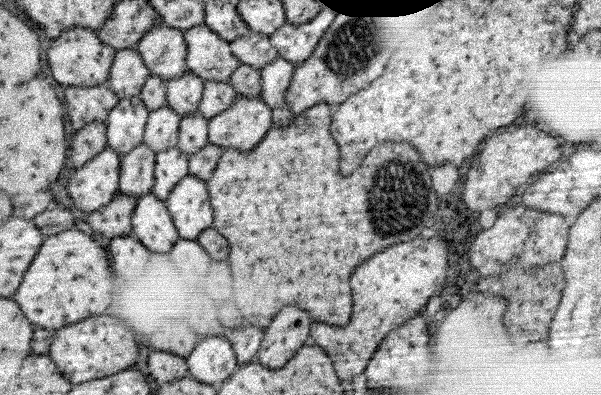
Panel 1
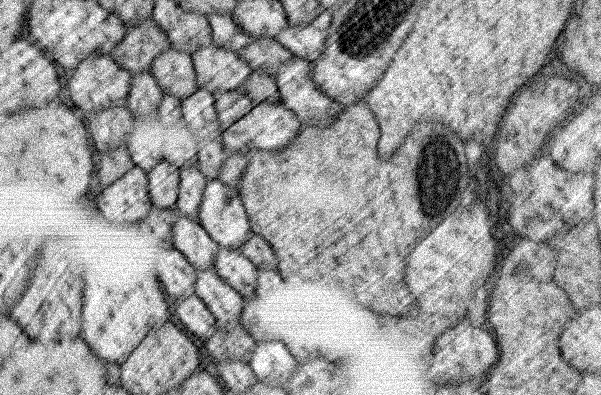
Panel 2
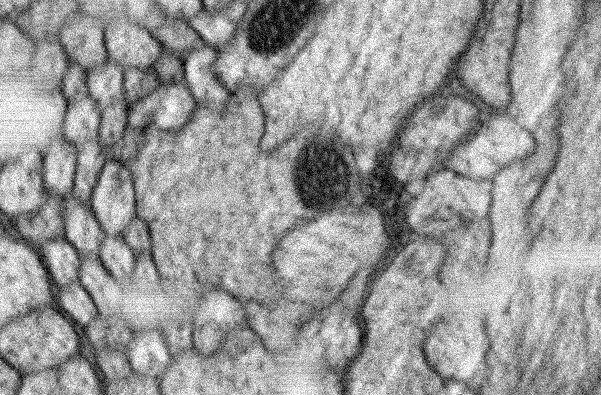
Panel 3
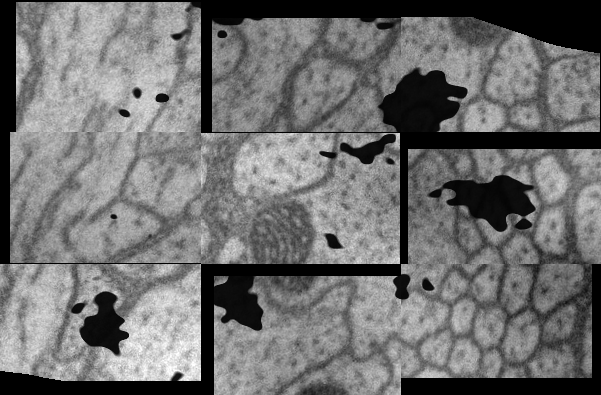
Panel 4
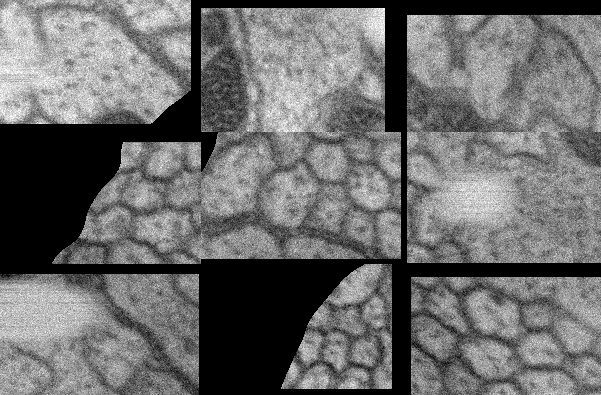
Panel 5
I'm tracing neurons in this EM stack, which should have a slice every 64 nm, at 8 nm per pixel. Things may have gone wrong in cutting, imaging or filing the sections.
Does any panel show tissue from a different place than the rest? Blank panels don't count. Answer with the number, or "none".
none

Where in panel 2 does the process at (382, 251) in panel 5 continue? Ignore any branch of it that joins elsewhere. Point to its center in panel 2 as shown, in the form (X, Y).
(127, 202)

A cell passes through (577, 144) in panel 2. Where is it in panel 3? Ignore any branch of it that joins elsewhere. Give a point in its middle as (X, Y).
(483, 157)

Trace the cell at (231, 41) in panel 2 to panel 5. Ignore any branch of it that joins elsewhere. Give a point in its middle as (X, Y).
(141, 194)

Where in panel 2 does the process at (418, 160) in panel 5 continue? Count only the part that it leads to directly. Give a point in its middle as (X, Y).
(316, 109)

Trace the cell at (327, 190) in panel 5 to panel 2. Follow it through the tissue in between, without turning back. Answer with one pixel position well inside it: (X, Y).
(111, 129)

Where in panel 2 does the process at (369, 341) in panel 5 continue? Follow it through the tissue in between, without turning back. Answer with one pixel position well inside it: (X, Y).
(302, 8)

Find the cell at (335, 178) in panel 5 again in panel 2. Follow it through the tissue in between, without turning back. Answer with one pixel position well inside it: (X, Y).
(144, 99)

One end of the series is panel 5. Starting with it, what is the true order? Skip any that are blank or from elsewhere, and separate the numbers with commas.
5, 1, 4, 3, 2

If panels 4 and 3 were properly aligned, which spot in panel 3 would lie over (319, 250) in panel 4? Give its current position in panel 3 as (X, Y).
(284, 162)

